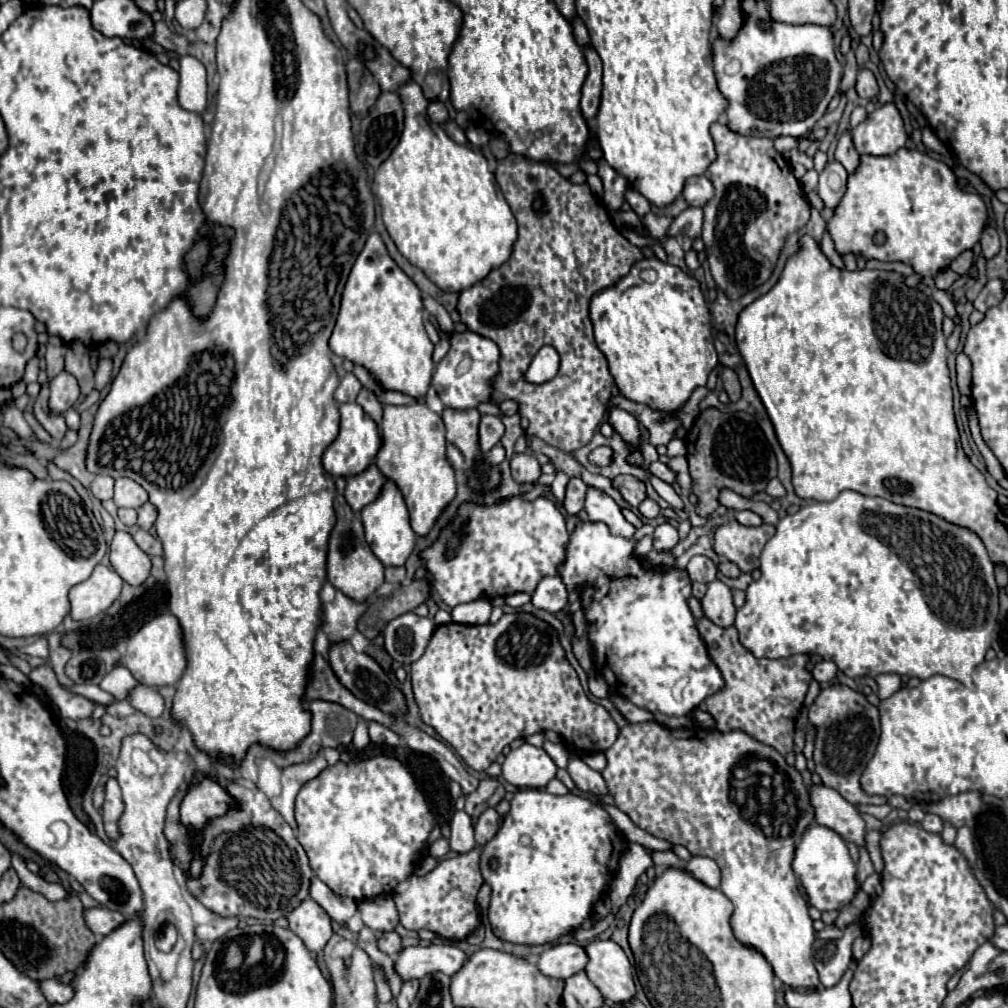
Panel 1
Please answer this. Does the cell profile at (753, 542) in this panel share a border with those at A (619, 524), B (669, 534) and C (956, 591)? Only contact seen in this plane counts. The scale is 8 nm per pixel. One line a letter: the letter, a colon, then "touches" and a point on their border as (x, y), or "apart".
A: apart
B: apart
C: touches (765, 544)

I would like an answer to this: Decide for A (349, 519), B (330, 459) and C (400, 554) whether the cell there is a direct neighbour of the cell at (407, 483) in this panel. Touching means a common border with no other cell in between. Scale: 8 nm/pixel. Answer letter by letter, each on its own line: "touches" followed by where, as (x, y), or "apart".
A: apart
B: touches (380, 442)
C: touches (404, 502)

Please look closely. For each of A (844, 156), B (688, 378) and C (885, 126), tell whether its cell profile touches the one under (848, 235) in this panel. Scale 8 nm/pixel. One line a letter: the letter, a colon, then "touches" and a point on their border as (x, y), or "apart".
A: touches (858, 166)
B: apart
C: touches (883, 155)

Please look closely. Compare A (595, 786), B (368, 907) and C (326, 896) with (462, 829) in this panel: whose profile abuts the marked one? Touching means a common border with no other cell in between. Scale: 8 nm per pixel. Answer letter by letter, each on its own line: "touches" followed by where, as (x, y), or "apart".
A: apart
B: apart
C: apart

